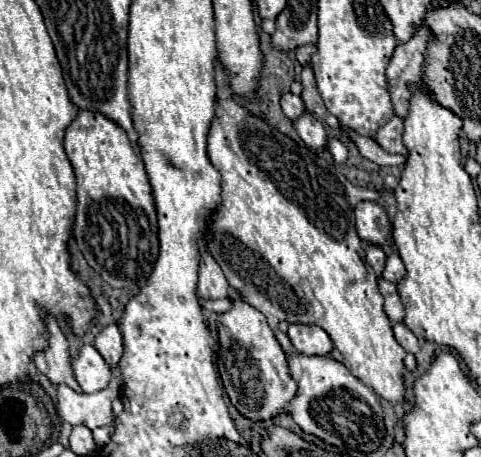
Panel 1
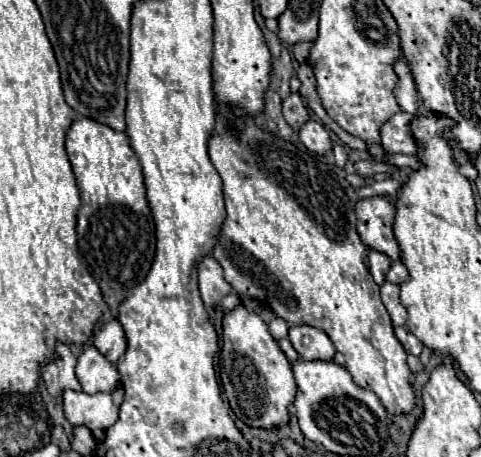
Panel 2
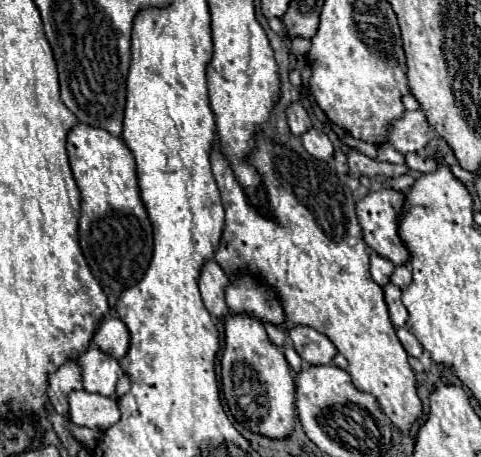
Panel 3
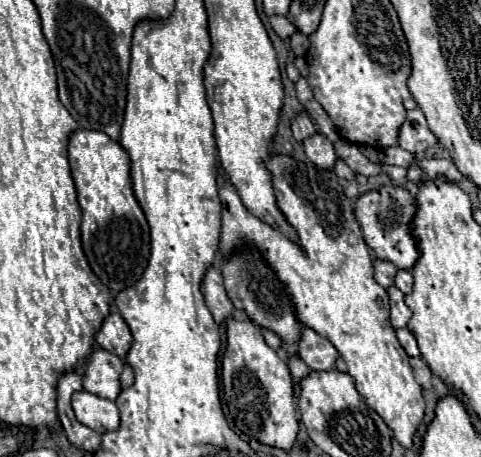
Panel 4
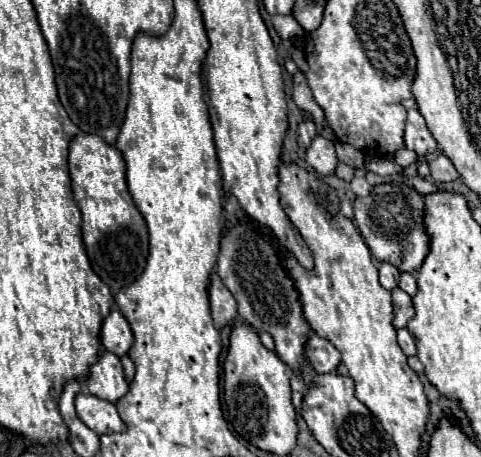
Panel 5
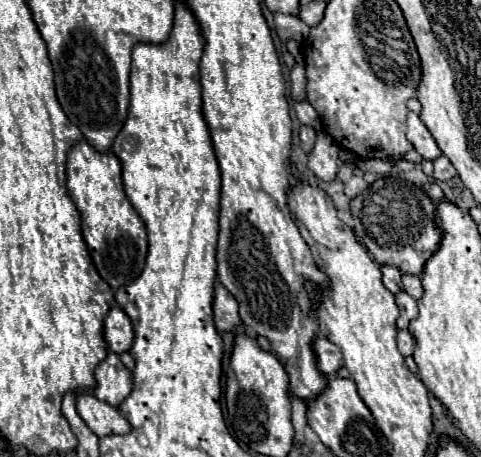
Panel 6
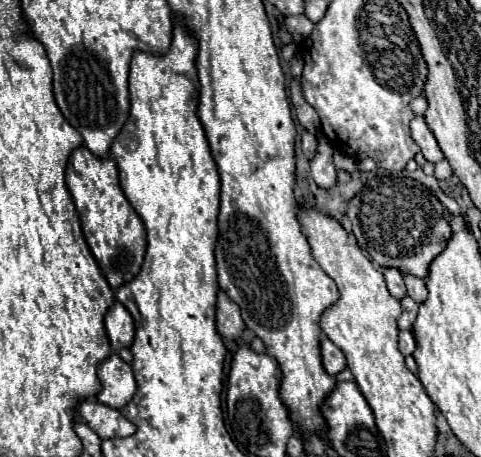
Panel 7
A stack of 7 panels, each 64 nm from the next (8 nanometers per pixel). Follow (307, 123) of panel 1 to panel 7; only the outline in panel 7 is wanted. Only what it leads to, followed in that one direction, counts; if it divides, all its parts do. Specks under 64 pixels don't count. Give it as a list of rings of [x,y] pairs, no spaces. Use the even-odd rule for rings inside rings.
[[[320,138],[318,152],[316,152],[314,160],[310,162],[314,182],[326,190],[336,186],[336,168],[332,162],[332,152],[334,152],[334,148],[330,146],[330,142],[326,138]]]

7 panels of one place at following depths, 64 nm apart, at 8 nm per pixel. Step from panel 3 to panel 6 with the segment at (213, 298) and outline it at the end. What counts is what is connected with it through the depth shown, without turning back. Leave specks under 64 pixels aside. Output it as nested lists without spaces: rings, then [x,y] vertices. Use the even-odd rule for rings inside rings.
[[[216,282],[216,294],[214,294],[214,322],[218,332],[232,332],[240,326],[238,302],[220,282]]]

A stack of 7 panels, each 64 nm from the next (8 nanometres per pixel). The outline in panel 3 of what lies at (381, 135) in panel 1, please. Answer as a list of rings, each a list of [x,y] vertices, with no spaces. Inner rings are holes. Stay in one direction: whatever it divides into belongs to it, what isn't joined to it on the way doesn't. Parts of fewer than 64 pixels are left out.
[[[414,110],[414,112],[406,112],[400,120],[396,120],[390,126],[388,132],[388,142],[402,154],[408,152],[416,152],[420,154],[426,144],[434,138],[434,132],[430,128],[430,124],[426,122],[426,116],[422,110]]]

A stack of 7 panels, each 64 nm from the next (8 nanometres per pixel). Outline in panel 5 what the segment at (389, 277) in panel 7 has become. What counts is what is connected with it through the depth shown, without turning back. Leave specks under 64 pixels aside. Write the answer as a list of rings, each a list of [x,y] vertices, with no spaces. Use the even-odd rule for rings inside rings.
[[[380,262],[378,264],[378,274],[380,274],[380,284],[386,288],[386,290],[394,290],[398,284],[398,276],[400,276],[400,270],[388,262]]]

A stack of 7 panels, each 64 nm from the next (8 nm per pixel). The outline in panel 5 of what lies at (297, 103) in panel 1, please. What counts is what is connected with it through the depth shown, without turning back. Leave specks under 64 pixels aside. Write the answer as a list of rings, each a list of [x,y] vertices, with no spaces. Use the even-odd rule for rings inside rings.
[[[302,120],[300,126],[298,126],[298,136],[300,136],[300,142],[304,144],[304,148],[308,148],[308,144],[314,140],[316,136],[316,126],[312,120]]]

